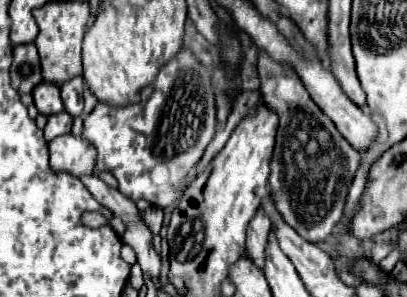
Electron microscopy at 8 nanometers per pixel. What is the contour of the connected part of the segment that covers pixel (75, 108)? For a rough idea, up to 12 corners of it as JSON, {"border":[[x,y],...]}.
{"border":[[83,78],[61,84],[61,98],[71,116],[83,112]]}

